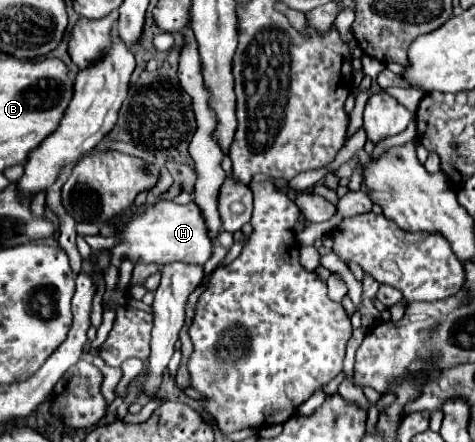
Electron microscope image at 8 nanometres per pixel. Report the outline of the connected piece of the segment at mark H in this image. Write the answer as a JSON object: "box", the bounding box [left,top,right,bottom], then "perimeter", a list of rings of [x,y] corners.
{"box":[113,201,213,265],"perimeter":[[[161,201],[161,205],[149,205],[141,217],[133,217],[133,221],[117,233],[123,241],[113,247],[113,265],[121,265],[125,259],[133,263],[157,263],[165,265],[171,261],[205,265],[213,255],[213,241],[209,237],[209,229],[201,215],[201,209],[195,201],[187,205],[177,205],[173,201]]]}

